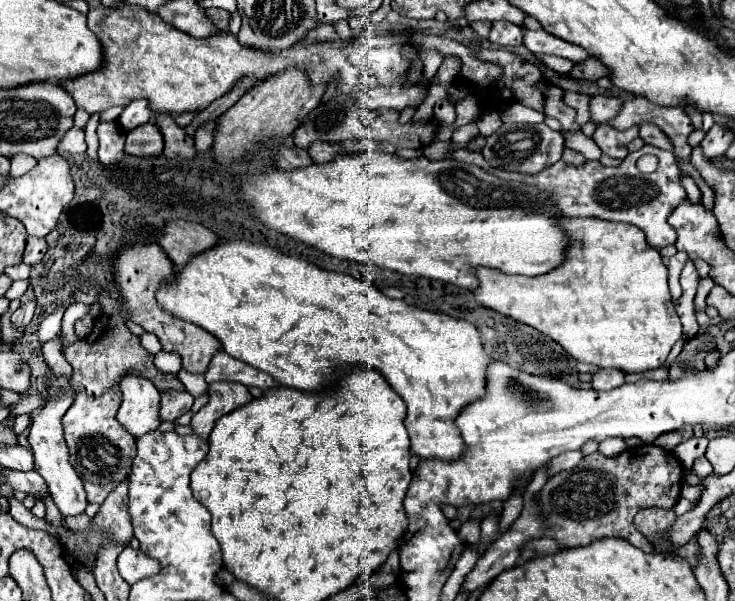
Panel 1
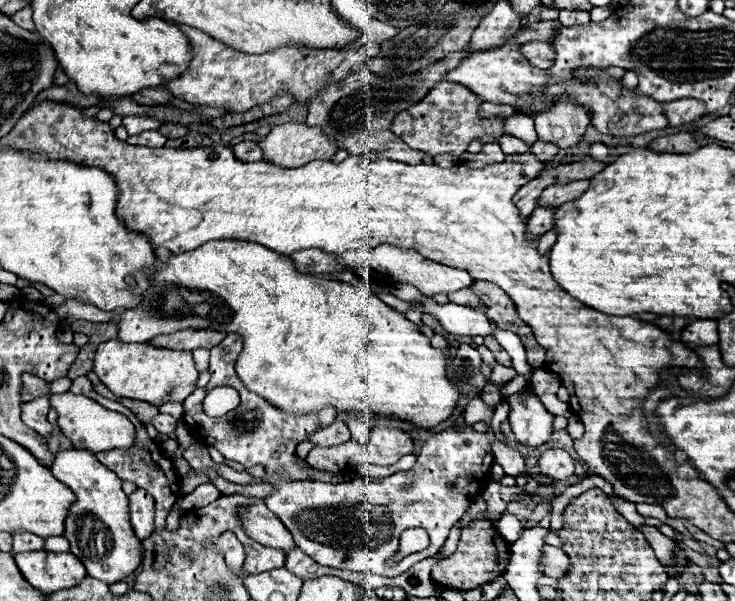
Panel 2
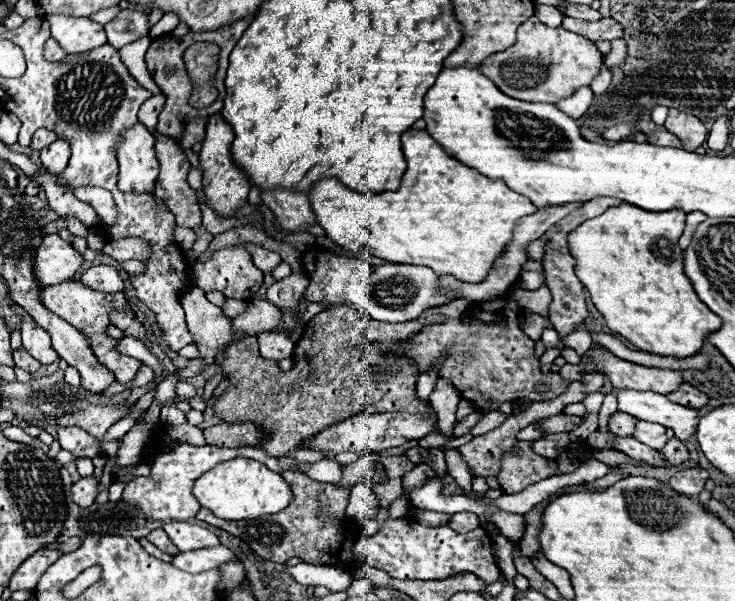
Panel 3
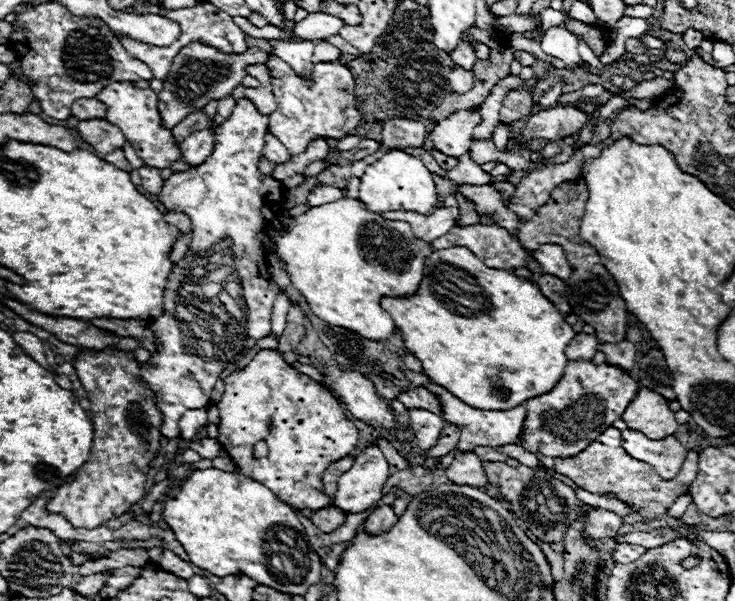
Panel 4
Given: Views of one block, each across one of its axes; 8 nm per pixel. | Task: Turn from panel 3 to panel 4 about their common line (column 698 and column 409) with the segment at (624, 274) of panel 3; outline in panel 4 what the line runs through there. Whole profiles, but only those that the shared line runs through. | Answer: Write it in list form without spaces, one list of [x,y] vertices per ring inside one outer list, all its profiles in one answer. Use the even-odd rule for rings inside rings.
[[[444,248],[434,250],[430,258],[426,258],[424,280],[420,290],[412,298],[382,298],[382,308],[390,314],[406,348],[422,362],[424,374],[442,388],[448,388],[456,398],[464,400],[464,404],[472,404],[472,408],[484,410],[504,410],[524,404],[530,398],[542,396],[550,392],[558,380],[562,378],[568,358],[564,348],[576,336],[574,328],[560,316],[560,310],[550,304],[550,300],[540,292],[540,288],[506,270],[494,270],[482,264],[468,248]],[[454,272],[466,272],[476,278],[484,296],[490,302],[490,308],[478,312],[476,316],[460,316],[454,310],[446,308],[446,304],[454,302]]]

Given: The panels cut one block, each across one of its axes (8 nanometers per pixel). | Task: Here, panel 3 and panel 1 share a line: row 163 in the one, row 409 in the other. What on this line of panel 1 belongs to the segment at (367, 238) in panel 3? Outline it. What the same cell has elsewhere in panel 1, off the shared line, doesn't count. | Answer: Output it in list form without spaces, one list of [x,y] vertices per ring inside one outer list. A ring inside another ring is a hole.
[[[218,240],[216,248],[212,246],[192,256],[170,284],[160,284],[156,300],[174,318],[196,324],[216,336],[224,352],[274,376],[288,388],[320,392],[334,380],[336,368],[356,364],[380,370],[406,402],[408,414],[404,424],[410,434],[412,454],[454,460],[464,450],[454,418],[466,404],[484,394],[484,368],[490,360],[476,326],[468,320],[408,306],[404,300],[392,300],[348,274],[322,270],[312,262],[248,240]]]

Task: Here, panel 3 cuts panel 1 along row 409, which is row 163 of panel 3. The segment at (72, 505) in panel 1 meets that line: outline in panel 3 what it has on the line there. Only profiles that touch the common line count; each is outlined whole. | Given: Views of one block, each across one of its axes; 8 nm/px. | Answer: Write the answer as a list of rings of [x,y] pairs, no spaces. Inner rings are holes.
[[[62,138],[52,142],[48,148],[40,150],[40,160],[42,166],[50,172],[62,172],[68,166],[70,160],[70,144]]]

